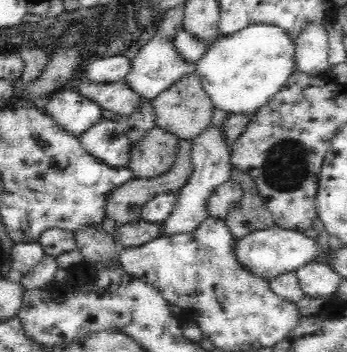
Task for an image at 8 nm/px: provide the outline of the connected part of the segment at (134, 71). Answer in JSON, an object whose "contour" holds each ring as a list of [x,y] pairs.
{"contour":[[[159,35],[143,38],[139,54],[132,60],[131,70],[125,78],[125,83],[147,101],[153,100],[158,94],[167,90],[173,82],[196,72],[196,64],[188,63],[180,58],[180,54],[173,47],[172,40],[173,38],[159,37]]]}

